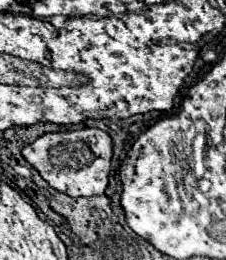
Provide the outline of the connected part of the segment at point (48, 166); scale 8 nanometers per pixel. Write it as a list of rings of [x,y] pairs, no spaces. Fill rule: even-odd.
[[[82,128],[68,132],[50,132],[22,148],[24,160],[34,166],[40,176],[58,192],[72,198],[102,194],[108,186],[110,162],[112,162],[112,140],[100,128]]]

